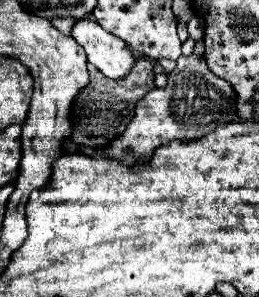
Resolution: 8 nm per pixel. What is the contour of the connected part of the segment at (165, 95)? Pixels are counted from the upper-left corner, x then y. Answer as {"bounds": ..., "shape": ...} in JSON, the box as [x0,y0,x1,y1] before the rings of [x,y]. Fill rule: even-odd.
{"bounds":[90,56,240,166],"shape":[[[180,56],[176,68],[168,74],[168,86],[162,90],[152,90],[142,98],[136,106],[136,114],[126,130],[114,138],[114,146],[106,146],[106,150],[90,150],[90,154],[98,154],[98,158],[114,158],[126,166],[148,164],[154,150],[172,140],[196,140],[202,138],[208,128],[218,128],[226,122],[240,120],[236,116],[236,94],[232,86],[220,78],[216,78],[202,56]]]}

